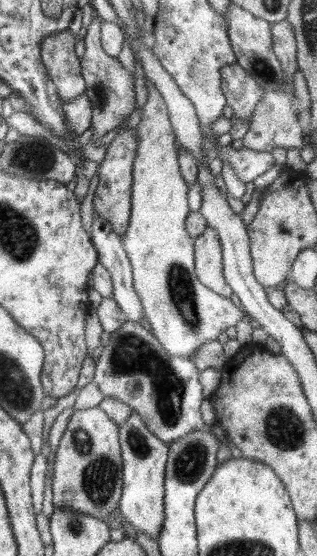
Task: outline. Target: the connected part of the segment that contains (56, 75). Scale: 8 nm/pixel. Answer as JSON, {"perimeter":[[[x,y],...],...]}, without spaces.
{"perimeter":[[[64,29],[47,36],[40,45],[42,62],[63,102],[86,92],[80,59],[75,54],[77,39],[71,30]]]}

